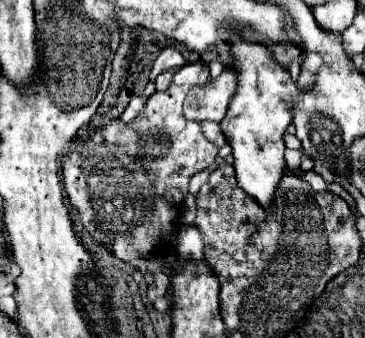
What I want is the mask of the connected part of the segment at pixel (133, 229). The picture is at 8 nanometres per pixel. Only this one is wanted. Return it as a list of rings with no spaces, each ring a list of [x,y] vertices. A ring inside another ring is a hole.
[[[201,61],[185,63],[181,69],[173,73],[173,79],[167,91],[153,93],[147,99],[143,113],[135,121],[131,121],[129,125],[123,125],[121,119],[111,119],[103,129],[97,129],[95,135],[85,141],[79,155],[73,155],[73,149],[71,149],[63,159],[65,189],[67,189],[71,205],[79,211],[79,219],[83,227],[99,243],[109,245],[115,257],[137,267],[147,279],[147,283],[153,283],[151,273],[147,271],[147,259],[151,251],[169,247],[165,235],[175,227],[175,219],[187,195],[189,179],[195,173],[207,169],[215,161],[217,151],[219,151],[211,141],[203,137],[201,125],[195,121],[187,121],[181,111],[187,91],[207,81],[209,81],[209,67],[205,63]]]

